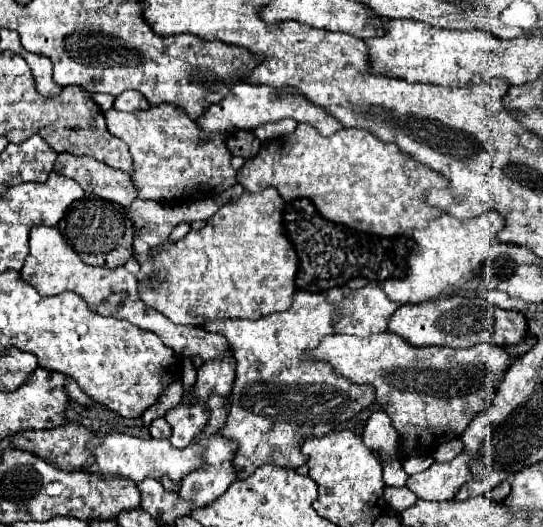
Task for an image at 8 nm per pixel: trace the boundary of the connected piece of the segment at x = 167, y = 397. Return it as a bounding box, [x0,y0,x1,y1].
[142,381,184,427]

